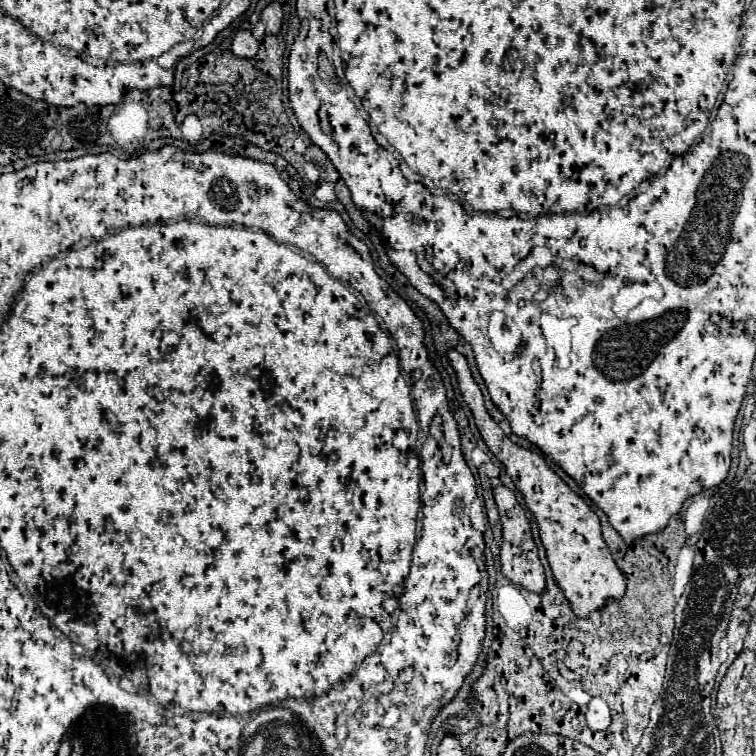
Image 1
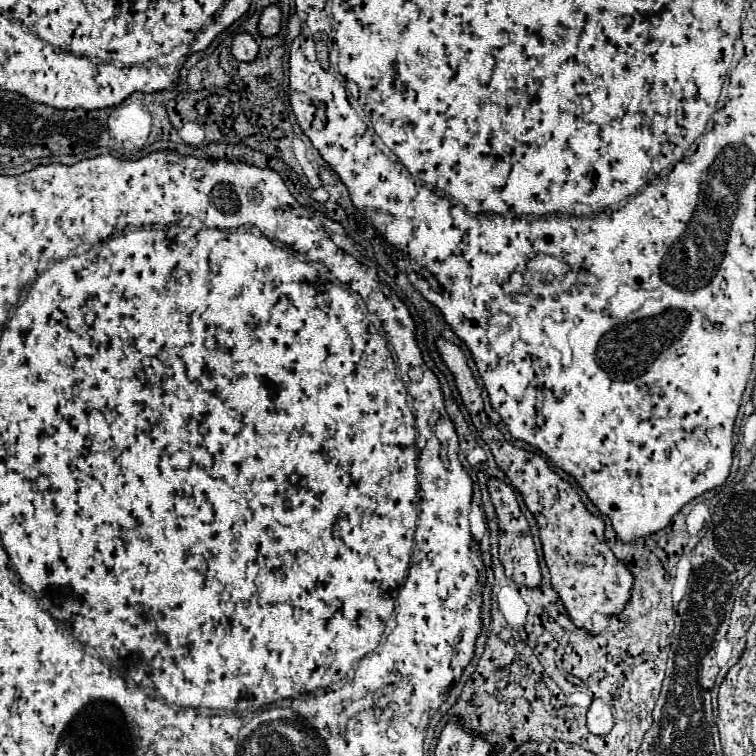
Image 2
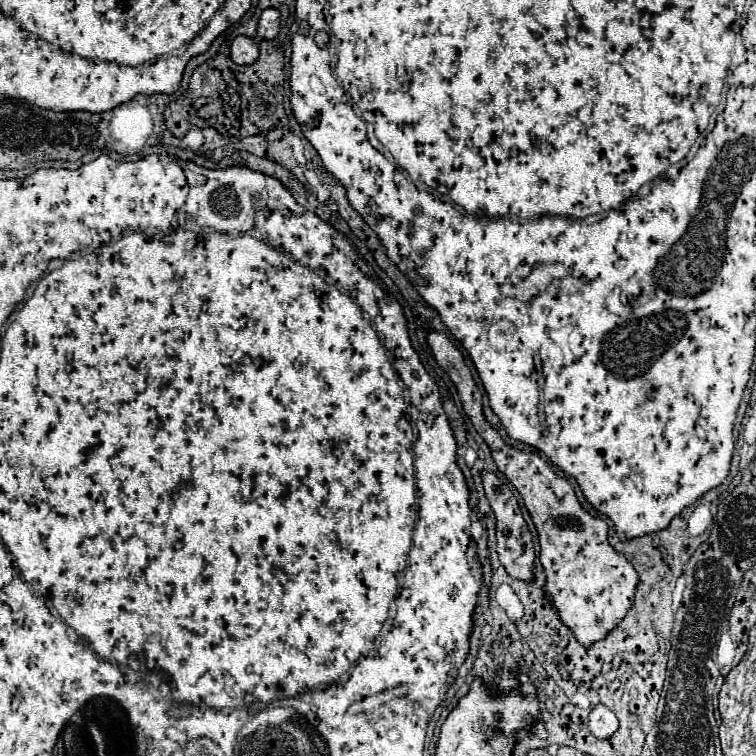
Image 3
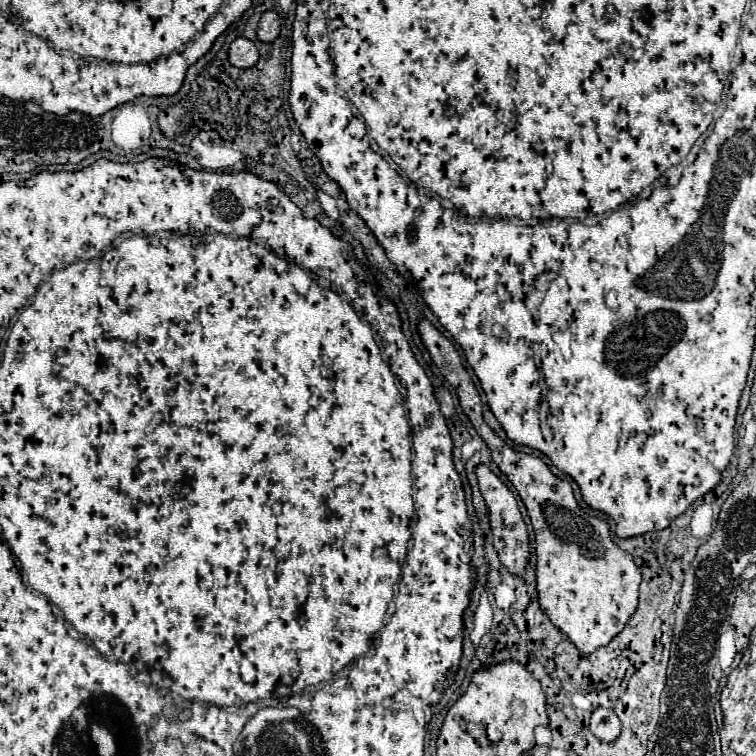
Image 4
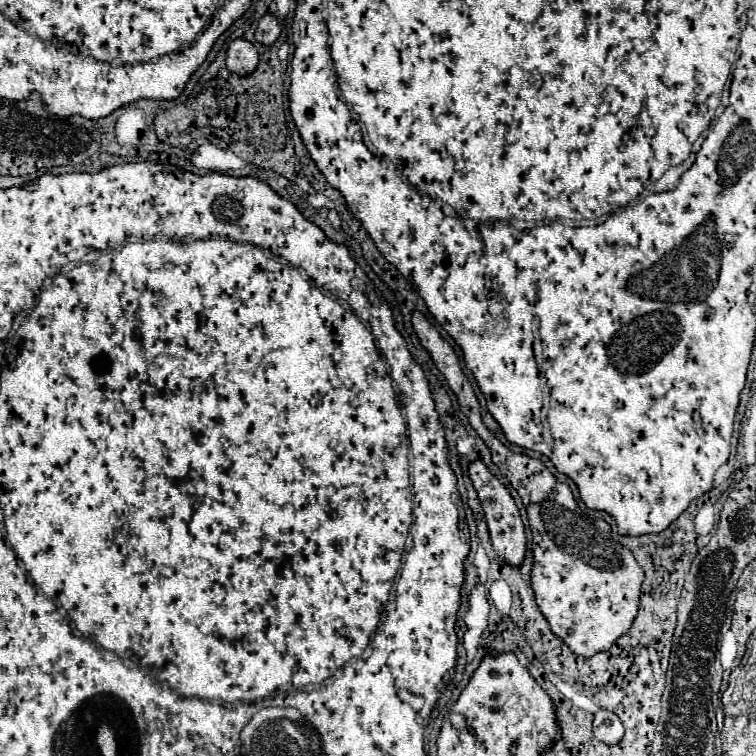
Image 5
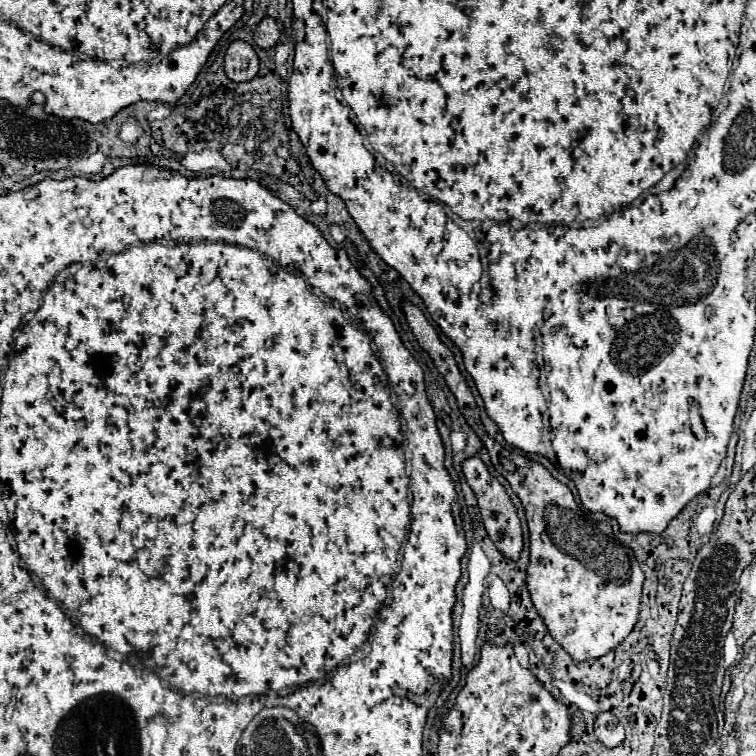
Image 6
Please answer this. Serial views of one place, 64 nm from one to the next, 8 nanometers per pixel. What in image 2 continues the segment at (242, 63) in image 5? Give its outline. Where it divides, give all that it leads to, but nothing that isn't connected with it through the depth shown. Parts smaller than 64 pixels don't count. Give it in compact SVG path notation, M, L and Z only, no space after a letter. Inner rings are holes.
M236 34L232 42L232 56L240 62L252 62L258 54L258 44L250 34Z

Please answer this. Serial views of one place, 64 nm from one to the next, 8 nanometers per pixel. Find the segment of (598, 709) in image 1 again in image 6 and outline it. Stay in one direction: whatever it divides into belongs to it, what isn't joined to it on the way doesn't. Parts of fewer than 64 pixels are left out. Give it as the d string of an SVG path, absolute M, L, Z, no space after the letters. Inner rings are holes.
M600 712L594 722L594 734L604 746L614 748L624 740L624 726L618 722L614 714Z

